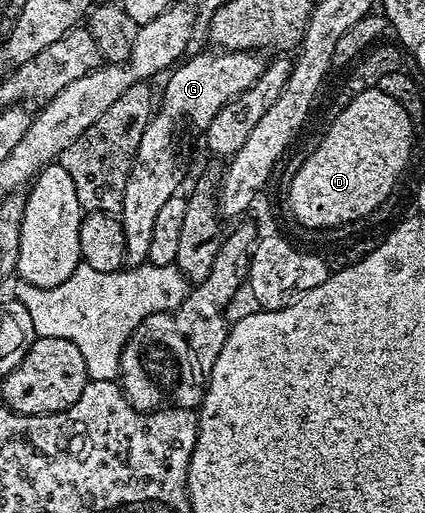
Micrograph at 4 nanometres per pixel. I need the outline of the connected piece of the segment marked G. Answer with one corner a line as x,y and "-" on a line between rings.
218,51
213,55
217,56
190,55
168,73
169,81
165,84
165,93
162,96
160,93
159,107
143,130
131,174
127,178
127,190
123,190
123,206
119,213
125,243
125,264
130,268
138,268
148,261
155,218
167,198
178,195
180,189
177,187
181,184
181,164
177,161
177,148
173,145
177,120
193,120
197,130
204,130
224,104
246,92
267,67
266,61
261,61
262,57
255,52

